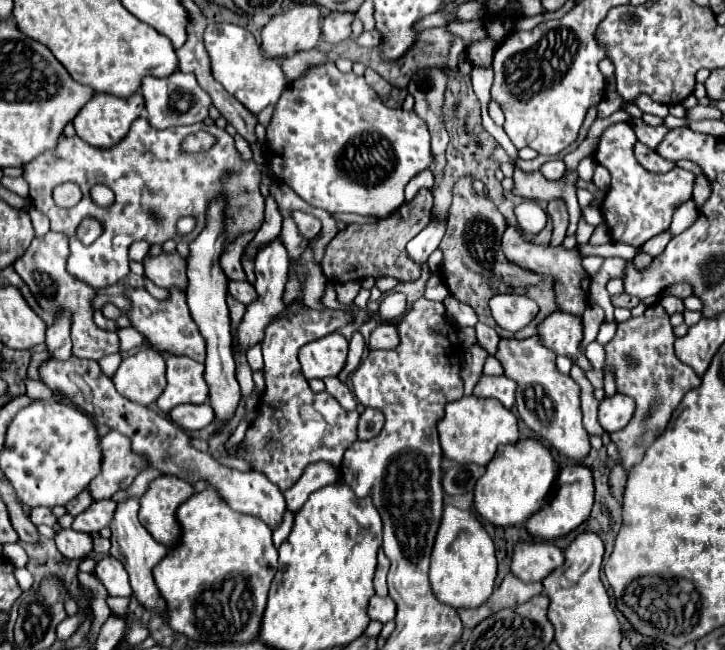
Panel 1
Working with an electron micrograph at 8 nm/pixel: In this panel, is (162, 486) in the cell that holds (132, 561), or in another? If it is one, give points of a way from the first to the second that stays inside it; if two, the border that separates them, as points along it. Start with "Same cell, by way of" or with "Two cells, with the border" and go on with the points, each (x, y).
Two cells, with the border (140, 499), (138, 518), (141, 525), (151, 534), (151, 537), (154, 537), (161, 545), (166, 545), (168, 548)

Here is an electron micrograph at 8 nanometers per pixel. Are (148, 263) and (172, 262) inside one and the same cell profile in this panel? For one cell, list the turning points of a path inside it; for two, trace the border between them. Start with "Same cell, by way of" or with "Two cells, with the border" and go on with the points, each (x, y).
Same cell, by way of (160, 270)

